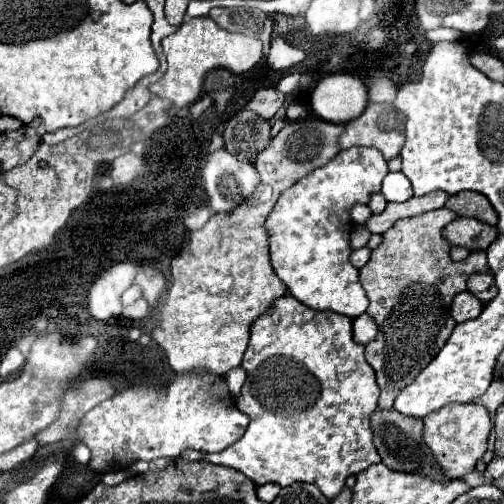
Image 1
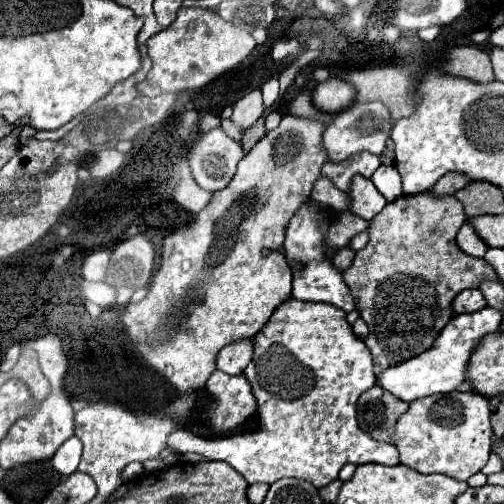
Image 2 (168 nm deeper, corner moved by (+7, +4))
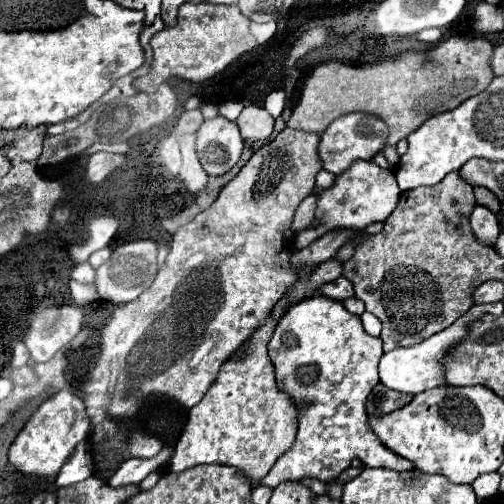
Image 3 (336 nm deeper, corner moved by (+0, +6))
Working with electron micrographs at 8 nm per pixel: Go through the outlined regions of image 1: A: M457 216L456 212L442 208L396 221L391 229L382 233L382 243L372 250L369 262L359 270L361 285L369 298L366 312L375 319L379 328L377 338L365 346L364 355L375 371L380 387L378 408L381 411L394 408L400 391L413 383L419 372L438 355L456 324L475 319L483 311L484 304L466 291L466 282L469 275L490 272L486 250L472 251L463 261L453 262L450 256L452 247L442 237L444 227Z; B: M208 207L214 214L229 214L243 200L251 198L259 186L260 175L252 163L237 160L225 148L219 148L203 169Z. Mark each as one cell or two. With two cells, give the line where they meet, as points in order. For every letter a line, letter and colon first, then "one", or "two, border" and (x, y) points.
A: two, border (465, 291), (459, 292), (452, 299), (449, 308), (450, 316), (456, 323)
B: one

